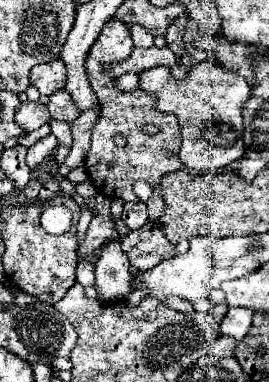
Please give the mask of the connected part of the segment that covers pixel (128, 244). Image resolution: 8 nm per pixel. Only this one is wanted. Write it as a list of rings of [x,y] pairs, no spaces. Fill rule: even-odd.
[[[150,221],[140,229],[130,231],[124,239],[120,239],[120,243],[136,271],[150,271],[158,263],[170,259],[176,251],[176,247],[164,235],[162,227]]]

